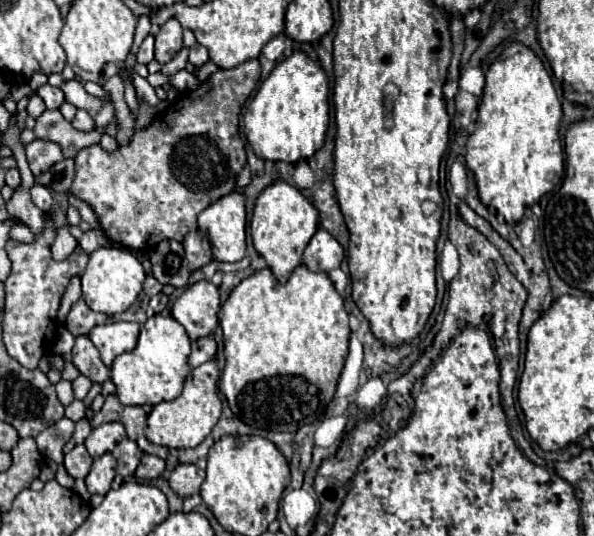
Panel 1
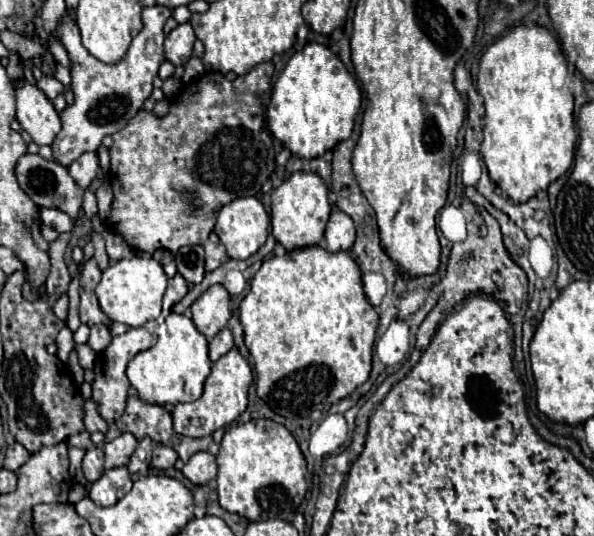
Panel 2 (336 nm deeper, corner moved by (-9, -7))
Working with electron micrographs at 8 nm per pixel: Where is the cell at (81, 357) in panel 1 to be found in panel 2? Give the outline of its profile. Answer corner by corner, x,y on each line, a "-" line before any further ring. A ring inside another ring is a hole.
96,324
90,328
90,348
96,350
96,352
102,352
108,344
110,344
112,336
110,336
110,328
106,324

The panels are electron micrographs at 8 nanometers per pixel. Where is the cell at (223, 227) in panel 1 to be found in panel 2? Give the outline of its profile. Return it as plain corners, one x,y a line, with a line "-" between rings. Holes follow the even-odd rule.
254,196
236,198
226,204
216,218
214,232
226,246
226,252
234,260
250,258
268,238
270,216
262,202

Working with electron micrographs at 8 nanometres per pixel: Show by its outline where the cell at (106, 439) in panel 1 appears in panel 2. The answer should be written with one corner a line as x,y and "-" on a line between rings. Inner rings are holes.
124,432
118,438
114,438
112,442
108,442
104,446
106,470
118,468
118,466
126,466
130,456
132,456
132,452
136,450
136,446
138,446
138,440
130,432

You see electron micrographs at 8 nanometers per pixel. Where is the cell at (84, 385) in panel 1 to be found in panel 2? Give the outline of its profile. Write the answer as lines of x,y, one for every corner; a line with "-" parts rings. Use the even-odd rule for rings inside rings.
88,344
76,346
76,350
78,350
80,366
82,366
82,368
92,368
92,366
94,366
94,358
96,358
96,352
94,352
92,348
88,348

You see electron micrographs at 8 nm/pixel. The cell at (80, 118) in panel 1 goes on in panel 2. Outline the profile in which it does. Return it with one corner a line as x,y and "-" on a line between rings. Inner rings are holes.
86,152
82,154
76,162
72,162
68,166
70,170
70,176
74,178
74,182
82,188
82,190
88,190
90,188
90,182
98,176
100,172
100,164
98,164
98,156
96,152

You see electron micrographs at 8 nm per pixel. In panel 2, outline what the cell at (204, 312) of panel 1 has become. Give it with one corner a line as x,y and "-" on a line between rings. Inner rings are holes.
222,284
210,286
192,304
192,320
208,340
212,340
228,324
230,314
230,294

